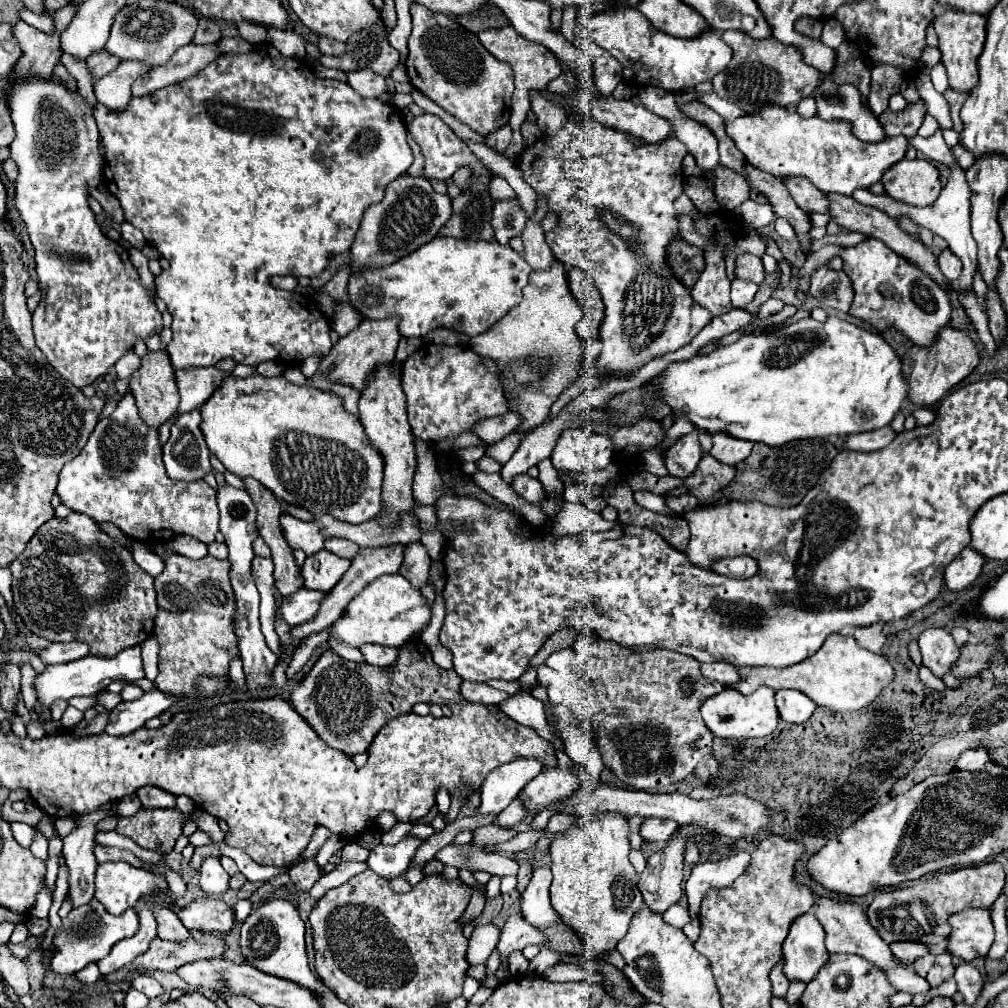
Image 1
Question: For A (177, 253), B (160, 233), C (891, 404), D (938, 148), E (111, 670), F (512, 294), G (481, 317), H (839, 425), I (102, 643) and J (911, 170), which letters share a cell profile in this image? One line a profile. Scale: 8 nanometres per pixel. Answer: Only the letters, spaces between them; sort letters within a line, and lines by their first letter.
A B
C H
D
E
F G
I
J

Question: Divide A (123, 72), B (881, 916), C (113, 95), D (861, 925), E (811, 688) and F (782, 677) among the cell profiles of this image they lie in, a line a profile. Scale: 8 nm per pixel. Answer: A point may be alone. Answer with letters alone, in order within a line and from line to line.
A C
B
D
E F

